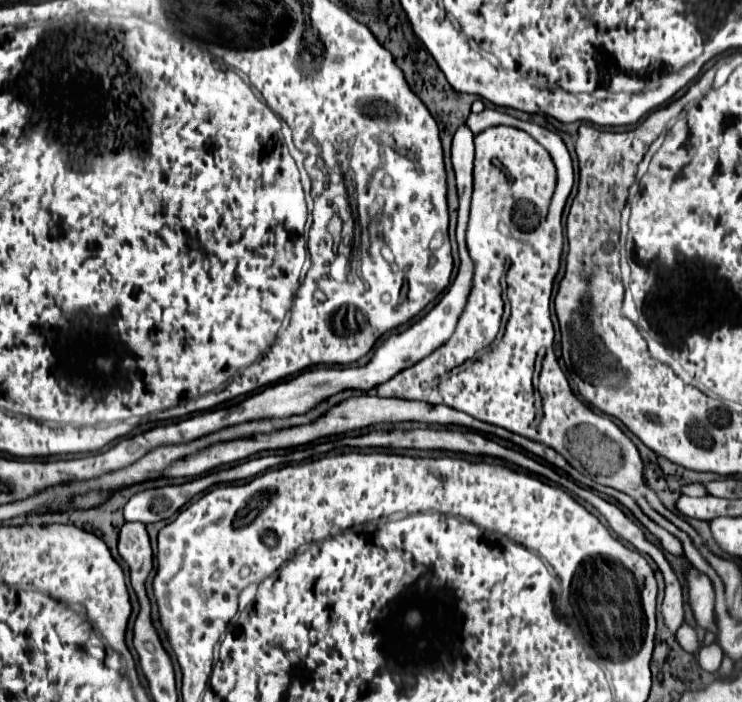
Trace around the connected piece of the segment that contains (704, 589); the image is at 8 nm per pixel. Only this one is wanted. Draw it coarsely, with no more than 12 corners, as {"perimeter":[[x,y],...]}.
{"perimeter":[[688,567],[688,603],[696,623],[710,631],[714,589],[710,579]]}

